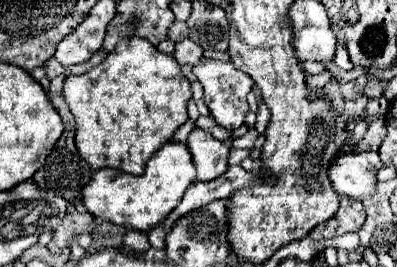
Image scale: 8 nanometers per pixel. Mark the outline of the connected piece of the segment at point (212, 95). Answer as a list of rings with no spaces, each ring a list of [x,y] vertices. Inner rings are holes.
[[[202,60],[200,64],[194,66],[194,74],[198,82],[204,86],[204,102],[210,108],[210,114],[214,116],[216,124],[224,130],[236,130],[242,126],[244,116],[248,112],[248,102],[246,96],[252,90],[252,78],[240,70],[234,68],[234,64],[222,62],[222,60]]]

